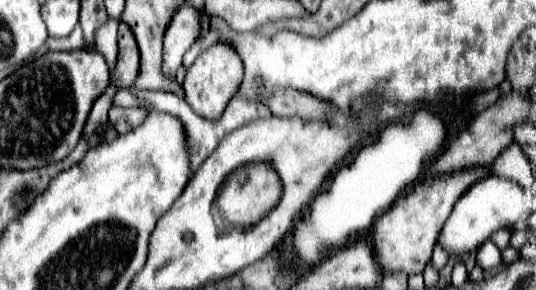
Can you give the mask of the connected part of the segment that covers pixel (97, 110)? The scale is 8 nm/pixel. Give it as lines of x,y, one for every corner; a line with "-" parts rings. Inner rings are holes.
110,83
110,87
94,101
94,107
90,111
90,117
88,117
88,127
86,127
86,135
96,135
96,133
102,133
102,123
108,119
108,109
112,107
112,99
116,95
116,89
114,85

